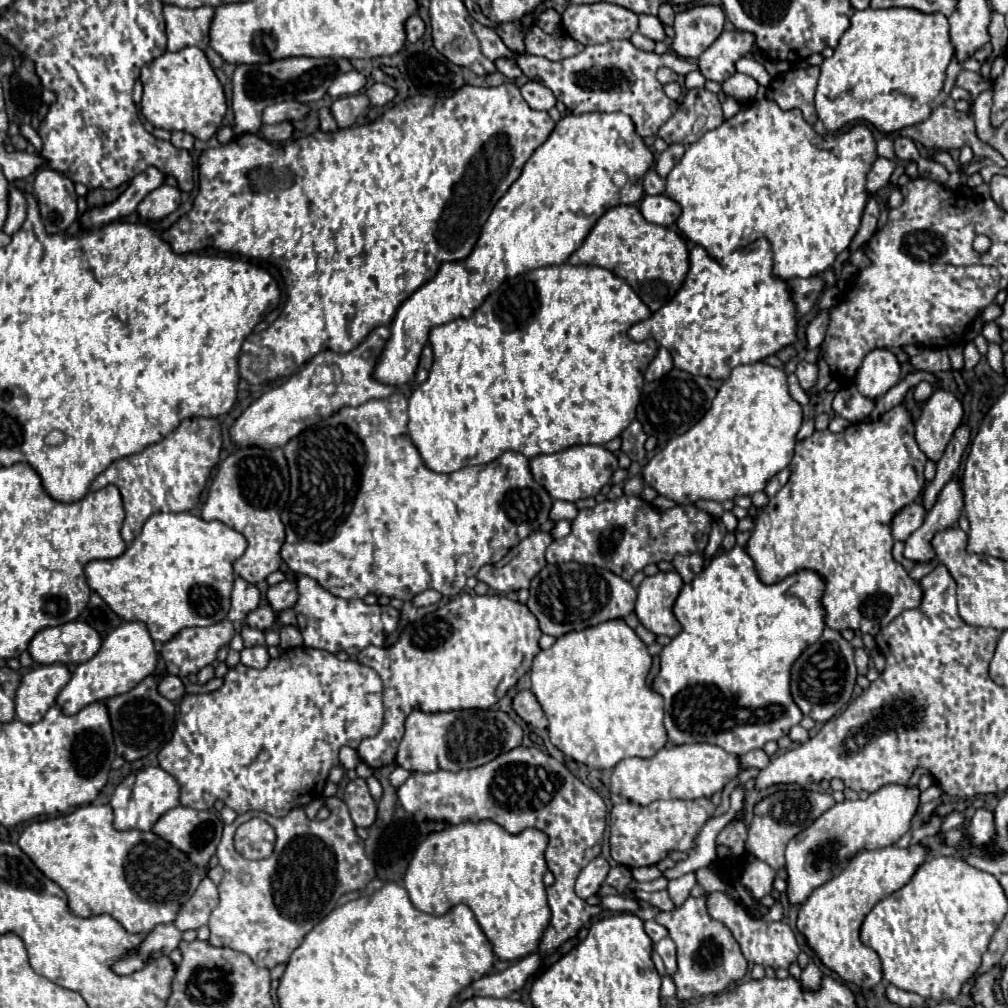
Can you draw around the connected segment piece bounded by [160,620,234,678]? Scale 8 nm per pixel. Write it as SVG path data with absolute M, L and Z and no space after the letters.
M230 620L206 628L184 628L172 640L162 644L160 656L168 664L168 672L182 678L212 664L218 650L228 646L232 636L234 624Z

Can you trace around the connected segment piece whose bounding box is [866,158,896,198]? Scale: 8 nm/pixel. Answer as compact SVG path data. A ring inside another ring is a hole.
M878 158L874 162L874 166L872 166L870 174L868 174L868 184L866 184L872 198L878 198L878 190L888 184L890 174L894 172L894 168L896 168L896 162L888 160L888 158Z

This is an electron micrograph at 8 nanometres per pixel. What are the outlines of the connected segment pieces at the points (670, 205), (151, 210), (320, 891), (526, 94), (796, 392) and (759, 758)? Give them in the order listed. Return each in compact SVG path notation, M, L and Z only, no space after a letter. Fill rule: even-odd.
M660 194L660 196L644 196L640 202L640 212L652 224L672 226L678 220L682 208L666 194Z
M162 184L138 204L138 214L144 220L160 220L172 214L178 208L178 204L180 204L180 190L174 186Z
M335 796L325 797L325 803L327 803L328 810L330 810L330 816L322 822L320 820L308 820L302 808L292 808L284 818L276 818L276 816L264 814L264 812L250 810L246 814L240 814L232 824L224 826L224 836L218 844L216 856L218 856L220 866L226 872L224 872L224 878L218 886L220 902L218 902L216 910L210 916L210 922L208 922L210 942L214 946L228 946L228 948L240 950L240 952L248 954L258 966L264 966L264 968L274 968L280 962L288 962L292 952L302 944L304 936L326 914L330 914L334 910L338 898L344 892L364 890L368 886L368 882L376 876L374 862L364 852L364 840L358 834L354 838L356 826L350 818L348 806ZM254 816L268 820L268 824L276 830L276 836L278 836L276 856L270 856L270 860L260 860L260 862L244 860L234 850L234 830L242 822L246 822Z
M536 80L526 82L520 90L522 90L522 98L528 102L532 110L550 110L556 104L556 96L552 94L552 90Z
M788 374L788 384L790 384L790 396L792 396L796 402L800 402L802 406L810 402L810 396L800 388L796 374Z
M758 748L758 750L750 750L748 754L740 756L740 762L742 762L742 768L748 768L748 766L764 768L764 766L768 766L770 758L768 758L768 754L762 748Z

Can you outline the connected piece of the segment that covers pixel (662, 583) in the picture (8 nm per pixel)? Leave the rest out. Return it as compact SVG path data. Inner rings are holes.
M658 572L642 580L636 600L638 620L654 634L666 634L670 638L682 632L680 622L676 620L672 606L682 590L682 578L678 572Z

